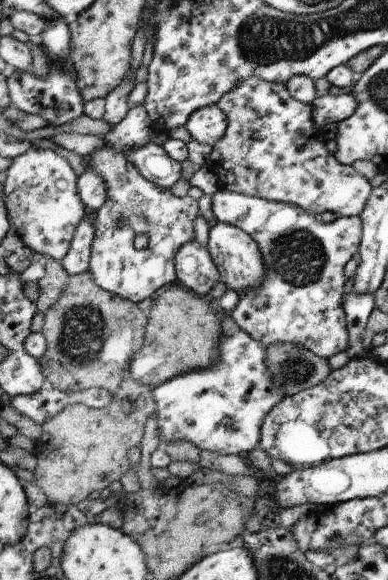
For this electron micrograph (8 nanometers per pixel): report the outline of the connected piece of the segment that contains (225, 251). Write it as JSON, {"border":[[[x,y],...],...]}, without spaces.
{"border":[[[216,222],[209,228],[209,239],[207,244],[208,252],[212,262],[216,265],[220,275],[220,281],[234,292],[238,292],[239,298],[262,288],[267,283],[267,264],[259,245],[256,244],[251,233],[244,232],[244,229],[236,228],[236,225],[222,224]]]}

